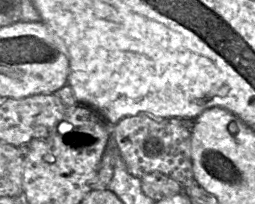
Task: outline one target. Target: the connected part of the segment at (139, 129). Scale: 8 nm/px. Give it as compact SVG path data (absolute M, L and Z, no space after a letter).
M138 114L109 125L120 155L132 175L142 178L146 174L160 172L183 187L196 182L191 159L191 130L182 124L181 119Z

